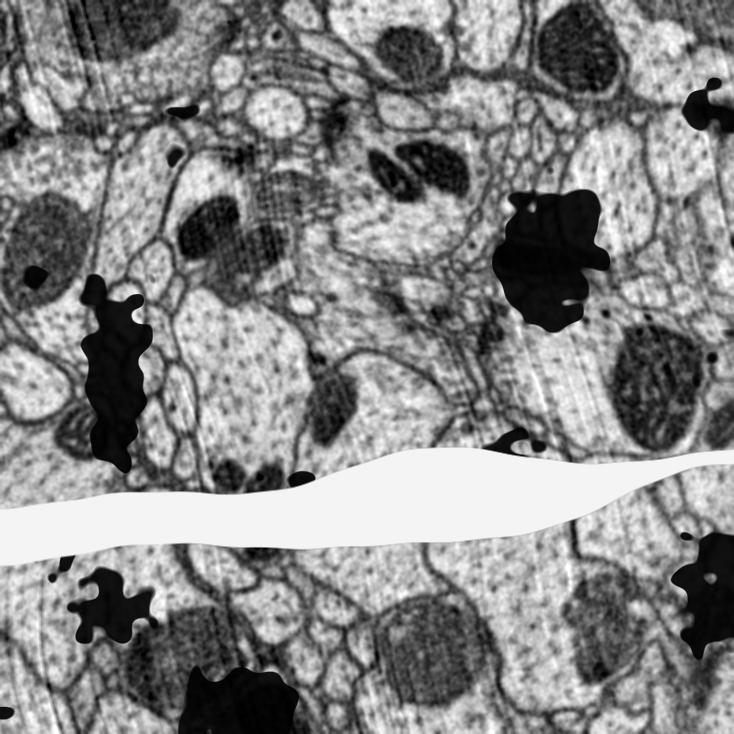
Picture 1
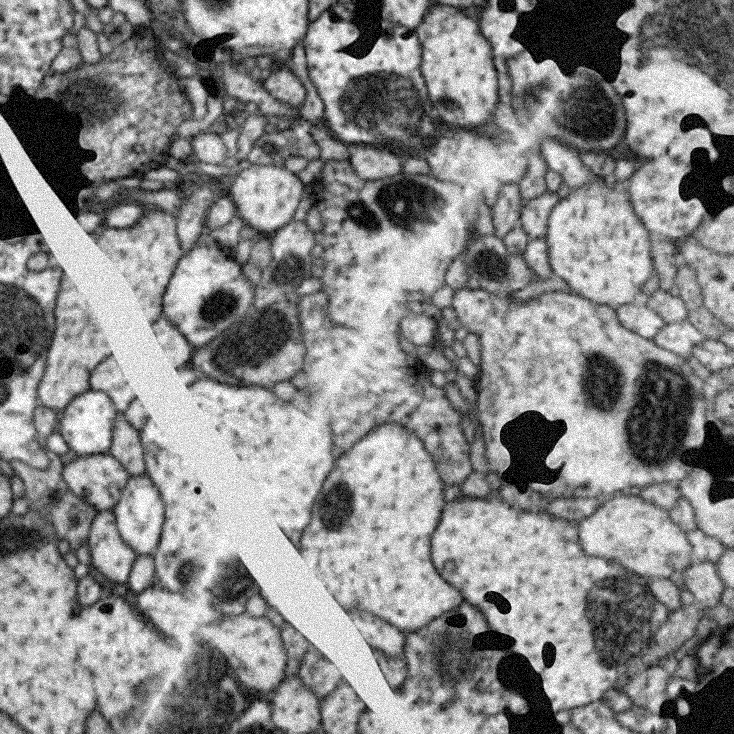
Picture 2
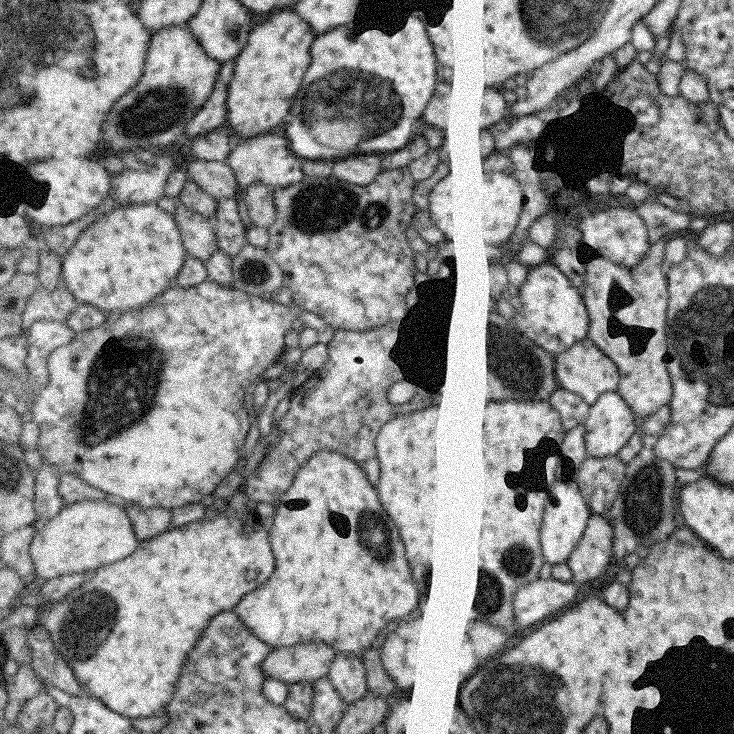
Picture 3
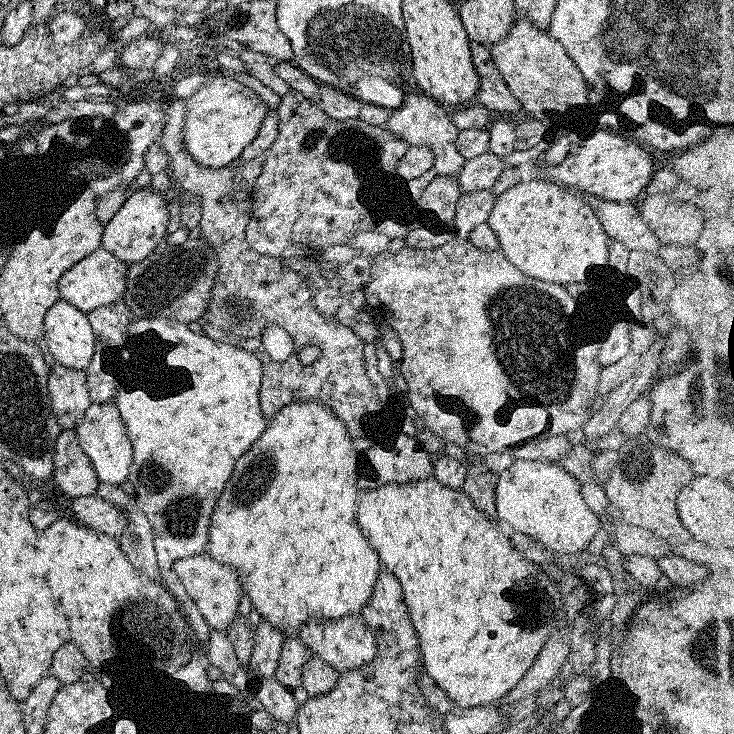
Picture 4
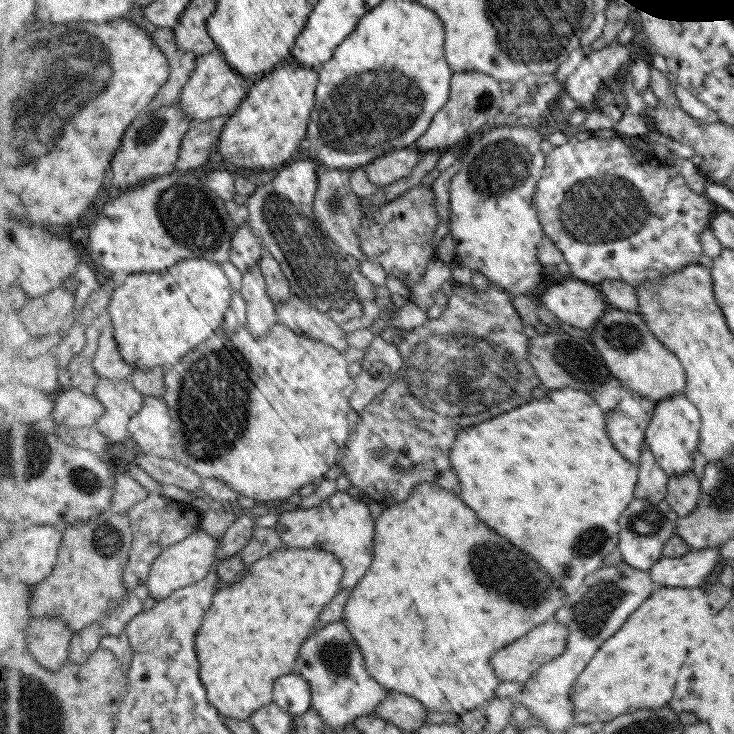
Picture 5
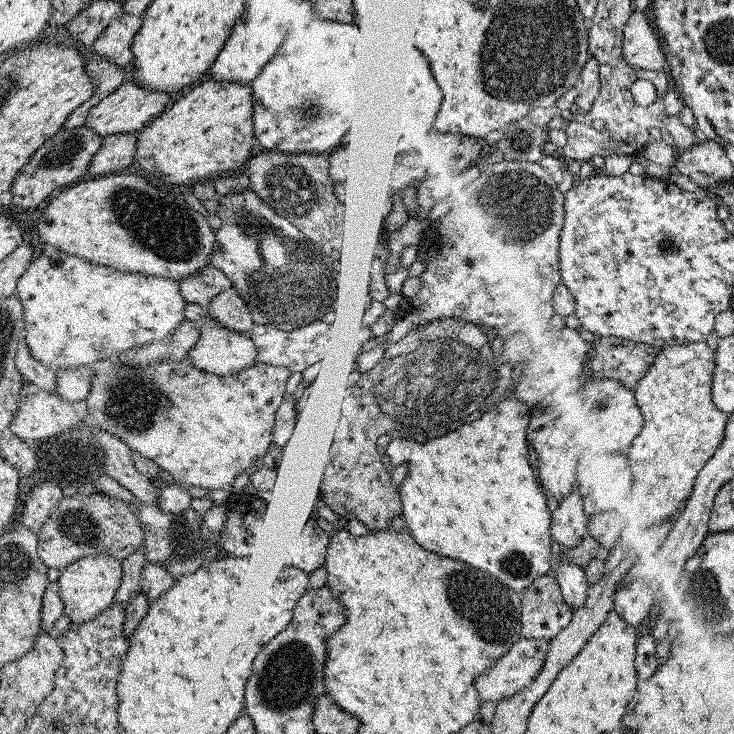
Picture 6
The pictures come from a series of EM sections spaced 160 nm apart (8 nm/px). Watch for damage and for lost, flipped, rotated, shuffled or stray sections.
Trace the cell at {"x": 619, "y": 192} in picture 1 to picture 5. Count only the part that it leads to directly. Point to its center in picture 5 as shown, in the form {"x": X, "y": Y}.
{"x": 155, "y": 319}

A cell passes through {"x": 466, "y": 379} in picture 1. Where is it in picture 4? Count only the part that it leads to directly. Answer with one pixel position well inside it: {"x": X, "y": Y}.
{"x": 250, "y": 290}

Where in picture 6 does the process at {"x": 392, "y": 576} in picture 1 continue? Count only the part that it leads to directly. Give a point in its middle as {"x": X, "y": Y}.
{"x": 424, "y": 622}

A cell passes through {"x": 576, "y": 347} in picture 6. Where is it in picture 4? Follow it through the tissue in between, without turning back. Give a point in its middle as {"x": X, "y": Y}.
{"x": 132, "y": 234}

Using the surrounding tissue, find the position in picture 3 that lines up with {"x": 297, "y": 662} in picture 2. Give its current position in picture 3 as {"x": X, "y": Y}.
{"x": 365, "y": 650}

